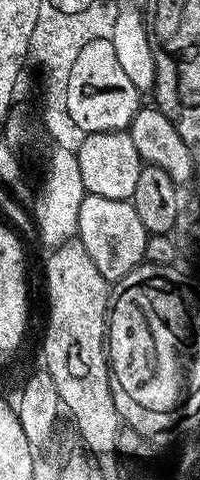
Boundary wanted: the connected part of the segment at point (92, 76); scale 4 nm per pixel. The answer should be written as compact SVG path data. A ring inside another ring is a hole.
M110 39L92 40L83 46L75 58L67 86L67 108L79 128L87 133L125 130L140 106L142 92L126 77Z

